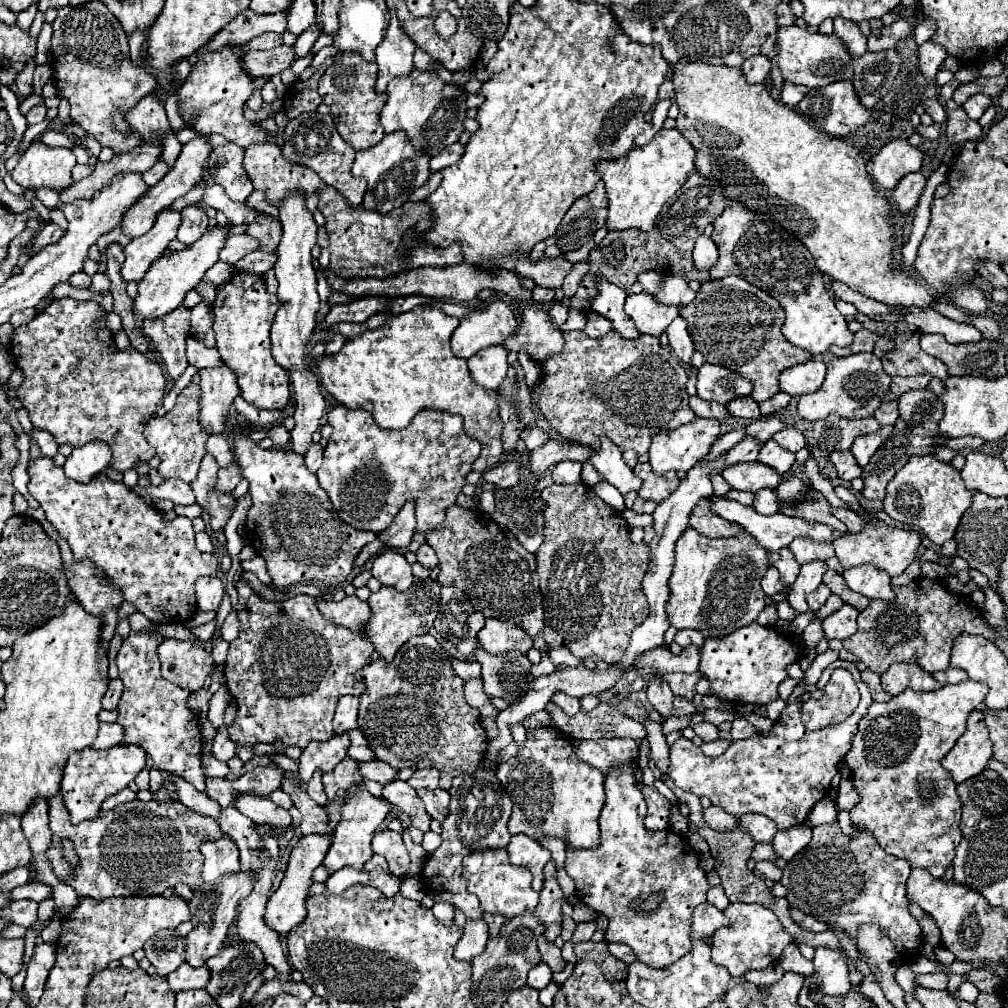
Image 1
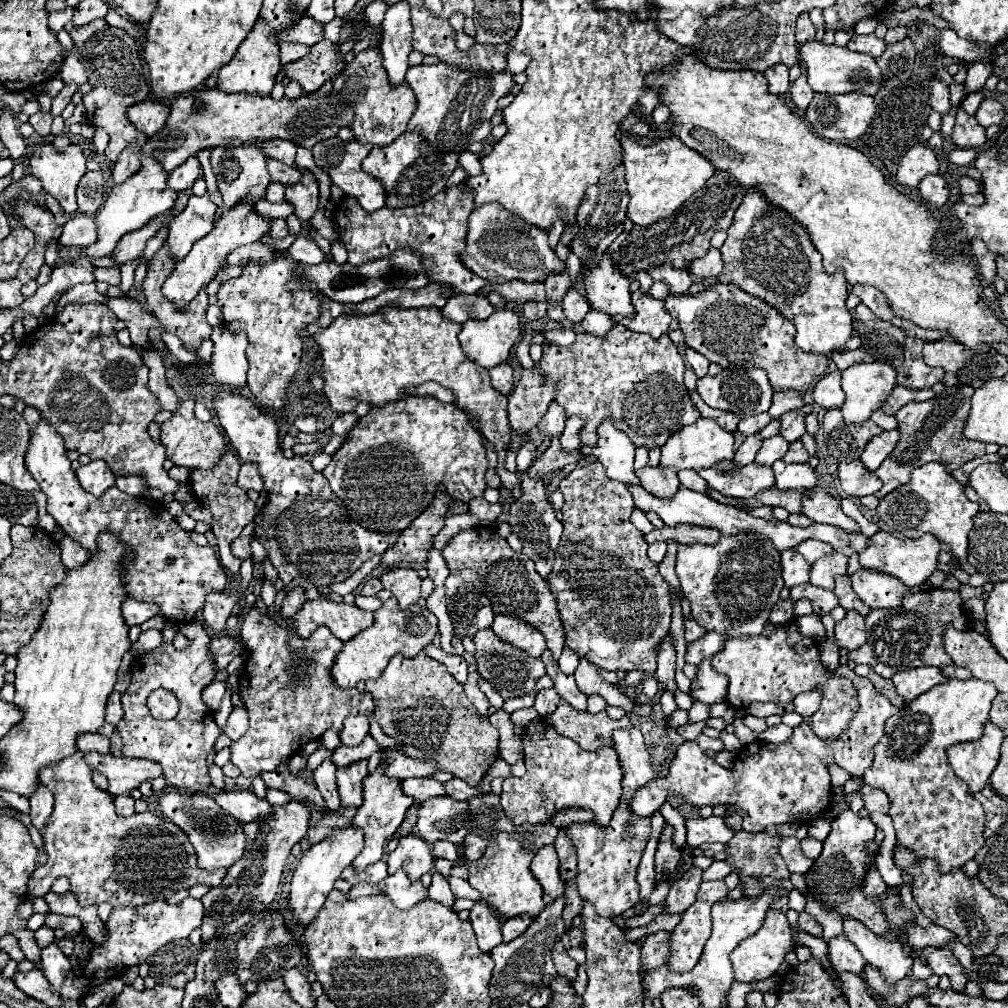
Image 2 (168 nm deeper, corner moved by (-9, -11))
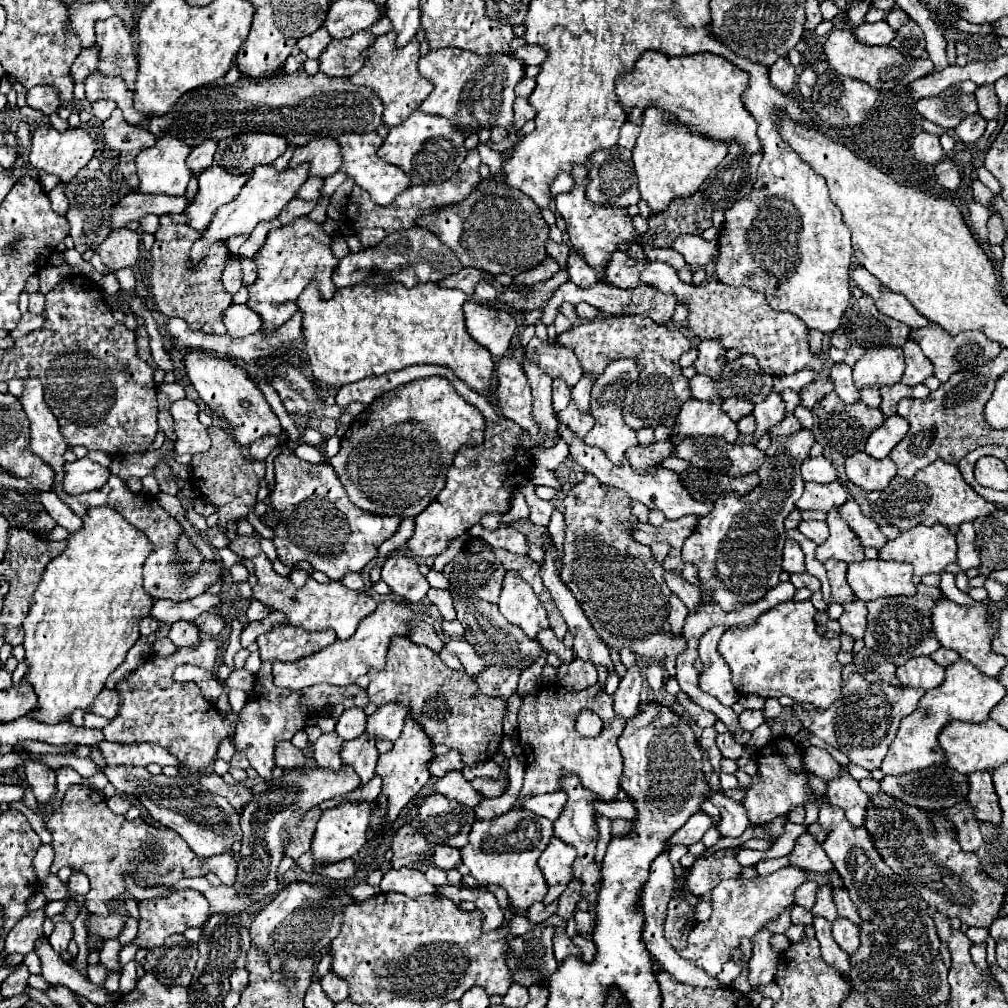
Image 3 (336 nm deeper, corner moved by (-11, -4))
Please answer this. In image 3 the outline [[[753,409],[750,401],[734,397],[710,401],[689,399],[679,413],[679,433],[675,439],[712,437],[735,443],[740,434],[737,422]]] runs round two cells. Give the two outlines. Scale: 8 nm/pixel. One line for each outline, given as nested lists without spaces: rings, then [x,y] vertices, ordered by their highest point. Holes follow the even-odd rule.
[[[729,397],[722,400],[722,411],[734,422],[753,412],[754,406],[750,401]]]
[[[689,399],[679,413],[677,424],[678,440],[712,437],[735,443],[740,434],[737,422],[722,411],[722,400]]]

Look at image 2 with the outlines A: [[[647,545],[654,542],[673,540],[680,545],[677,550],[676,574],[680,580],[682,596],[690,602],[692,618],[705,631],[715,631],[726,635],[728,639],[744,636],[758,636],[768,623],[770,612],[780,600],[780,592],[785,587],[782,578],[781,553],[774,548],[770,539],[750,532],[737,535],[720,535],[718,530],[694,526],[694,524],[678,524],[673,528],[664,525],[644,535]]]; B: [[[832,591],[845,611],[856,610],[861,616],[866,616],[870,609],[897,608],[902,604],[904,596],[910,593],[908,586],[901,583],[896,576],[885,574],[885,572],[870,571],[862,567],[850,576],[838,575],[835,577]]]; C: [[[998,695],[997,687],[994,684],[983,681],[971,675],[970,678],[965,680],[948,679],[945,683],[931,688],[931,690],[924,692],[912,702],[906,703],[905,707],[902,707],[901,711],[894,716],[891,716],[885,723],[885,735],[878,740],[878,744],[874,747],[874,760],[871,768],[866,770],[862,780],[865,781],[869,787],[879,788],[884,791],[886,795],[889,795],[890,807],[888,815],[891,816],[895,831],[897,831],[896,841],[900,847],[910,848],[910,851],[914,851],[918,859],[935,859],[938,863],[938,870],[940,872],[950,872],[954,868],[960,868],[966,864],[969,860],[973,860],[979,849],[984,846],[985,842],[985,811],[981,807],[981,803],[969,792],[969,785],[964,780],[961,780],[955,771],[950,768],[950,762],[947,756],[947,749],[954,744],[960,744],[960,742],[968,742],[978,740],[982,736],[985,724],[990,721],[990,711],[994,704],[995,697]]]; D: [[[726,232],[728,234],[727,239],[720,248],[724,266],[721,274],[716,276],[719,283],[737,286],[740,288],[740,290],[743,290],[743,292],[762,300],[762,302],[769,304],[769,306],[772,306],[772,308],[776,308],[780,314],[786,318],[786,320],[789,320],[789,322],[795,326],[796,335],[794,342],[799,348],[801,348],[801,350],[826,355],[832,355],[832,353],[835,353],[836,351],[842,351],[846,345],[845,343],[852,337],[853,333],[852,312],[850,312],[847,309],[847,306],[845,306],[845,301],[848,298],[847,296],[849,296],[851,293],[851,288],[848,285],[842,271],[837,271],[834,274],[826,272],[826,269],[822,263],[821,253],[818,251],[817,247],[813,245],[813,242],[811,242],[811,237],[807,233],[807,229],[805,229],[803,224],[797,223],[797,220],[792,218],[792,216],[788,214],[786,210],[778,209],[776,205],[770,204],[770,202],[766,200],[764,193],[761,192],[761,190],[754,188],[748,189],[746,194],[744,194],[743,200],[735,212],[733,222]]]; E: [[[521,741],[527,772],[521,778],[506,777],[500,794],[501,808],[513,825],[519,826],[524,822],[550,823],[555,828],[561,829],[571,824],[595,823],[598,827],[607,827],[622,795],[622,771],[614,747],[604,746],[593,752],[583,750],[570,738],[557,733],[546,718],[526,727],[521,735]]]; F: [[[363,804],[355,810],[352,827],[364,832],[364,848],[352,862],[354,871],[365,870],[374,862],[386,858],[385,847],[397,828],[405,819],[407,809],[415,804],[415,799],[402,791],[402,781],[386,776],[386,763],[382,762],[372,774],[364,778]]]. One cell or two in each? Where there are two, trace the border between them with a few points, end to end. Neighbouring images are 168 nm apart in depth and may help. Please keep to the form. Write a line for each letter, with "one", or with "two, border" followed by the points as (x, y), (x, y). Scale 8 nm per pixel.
A: two, border (720, 535), (712, 544), (692, 543), (680, 545)
B: two, border (849, 576), (852, 590), (870, 608)
C: one
D: one
E: two, border (550, 822), (549, 820), (558, 811), (576, 806), (590, 810), (593, 813), (594, 822)
F: one

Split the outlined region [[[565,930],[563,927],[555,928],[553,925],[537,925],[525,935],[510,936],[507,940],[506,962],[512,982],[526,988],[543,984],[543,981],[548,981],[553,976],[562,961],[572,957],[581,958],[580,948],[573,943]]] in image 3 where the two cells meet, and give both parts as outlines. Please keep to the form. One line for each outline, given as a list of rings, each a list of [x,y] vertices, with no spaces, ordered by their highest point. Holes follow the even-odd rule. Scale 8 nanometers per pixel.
[[[537,925],[525,935],[508,938],[506,962],[512,982],[529,988],[553,976],[559,968],[552,947],[555,931],[553,925]]]
[[[563,927],[556,928],[552,939],[553,951],[559,964],[567,958],[581,958],[582,955],[580,948],[573,943],[565,930]]]

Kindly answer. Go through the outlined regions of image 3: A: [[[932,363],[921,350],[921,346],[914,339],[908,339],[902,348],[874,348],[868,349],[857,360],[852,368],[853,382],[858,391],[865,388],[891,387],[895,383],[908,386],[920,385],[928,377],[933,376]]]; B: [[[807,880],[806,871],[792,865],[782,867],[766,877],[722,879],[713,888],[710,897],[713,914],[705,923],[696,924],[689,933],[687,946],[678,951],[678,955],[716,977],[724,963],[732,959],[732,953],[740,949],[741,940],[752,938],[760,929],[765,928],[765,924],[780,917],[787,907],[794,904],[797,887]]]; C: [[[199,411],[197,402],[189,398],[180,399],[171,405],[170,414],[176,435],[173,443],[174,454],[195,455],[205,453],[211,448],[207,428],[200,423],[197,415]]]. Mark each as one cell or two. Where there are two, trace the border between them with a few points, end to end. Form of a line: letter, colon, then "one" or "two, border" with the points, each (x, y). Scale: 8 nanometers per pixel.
A: two, border (902, 348), (904, 370), (900, 381)
B: one
C: one

